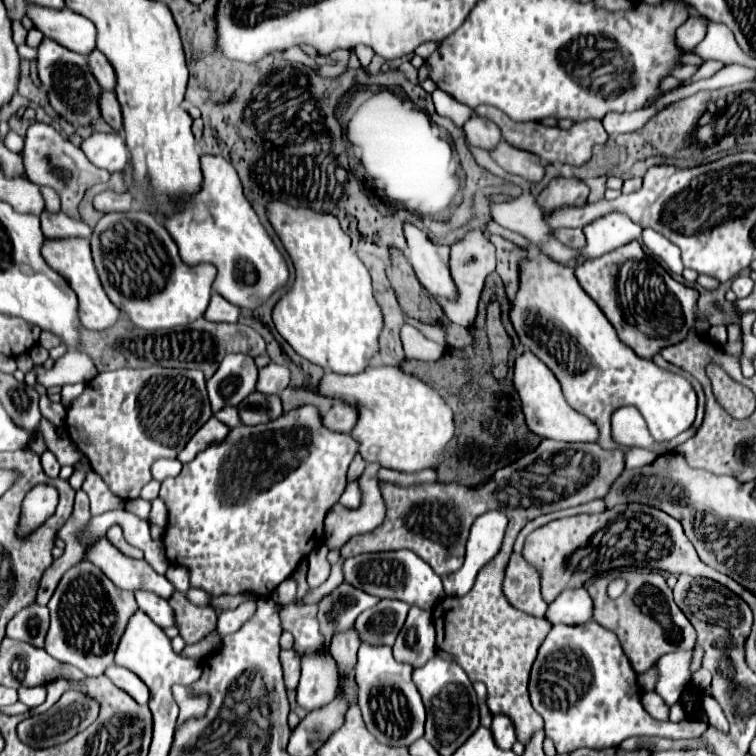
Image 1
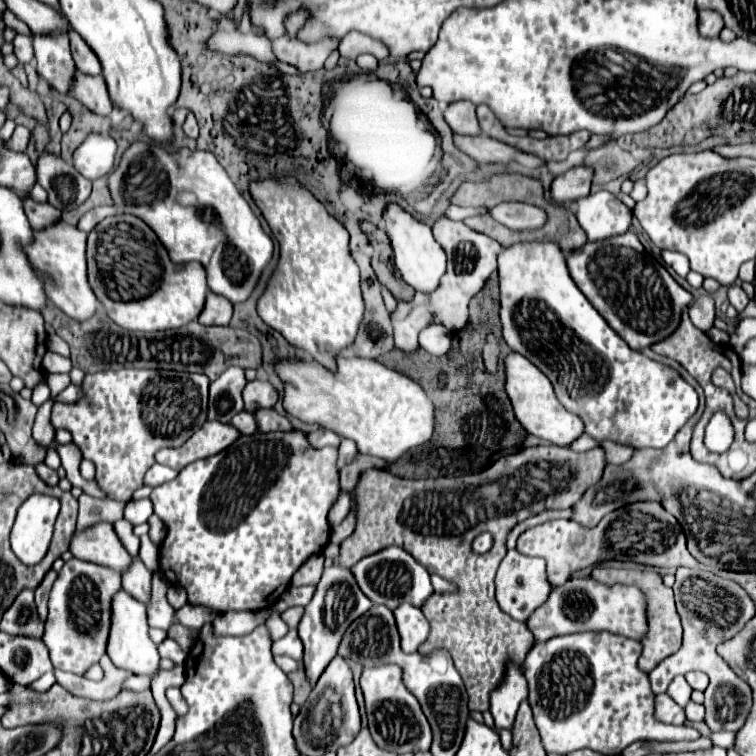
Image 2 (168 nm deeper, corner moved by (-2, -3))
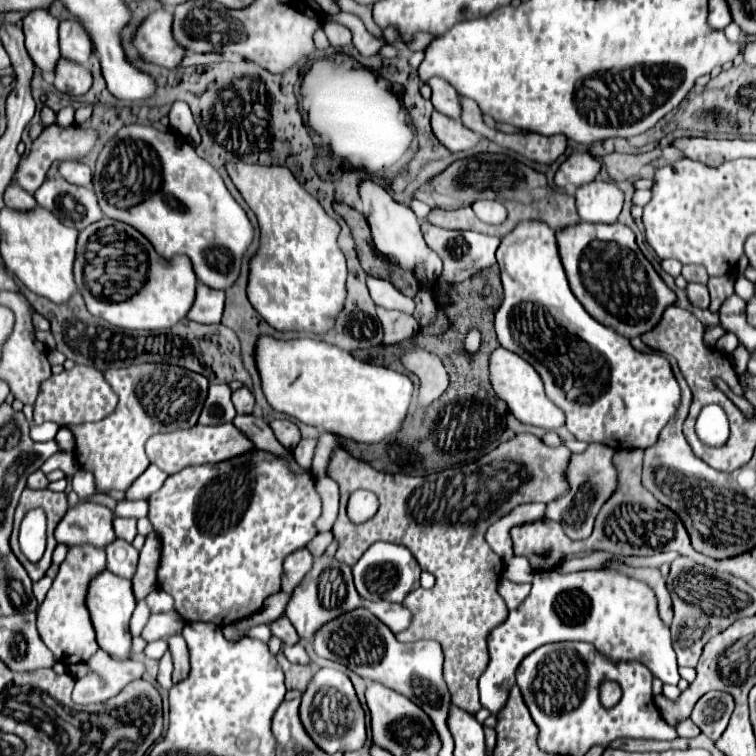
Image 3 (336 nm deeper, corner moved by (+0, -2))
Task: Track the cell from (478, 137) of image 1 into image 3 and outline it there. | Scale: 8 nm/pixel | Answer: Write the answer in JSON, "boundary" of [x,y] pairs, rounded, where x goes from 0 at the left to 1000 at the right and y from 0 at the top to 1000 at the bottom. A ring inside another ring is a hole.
{"boundary":[[[582,102],[566,104],[563,112],[569,112],[569,118],[571,118],[571,131],[569,134],[571,134],[574,144],[598,155],[598,157],[608,157],[608,131],[606,131],[603,118]]]}

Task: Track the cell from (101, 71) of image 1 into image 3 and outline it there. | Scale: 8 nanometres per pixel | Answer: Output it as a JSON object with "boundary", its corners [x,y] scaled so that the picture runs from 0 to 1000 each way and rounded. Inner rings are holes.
{"boundary":[[[87,25],[79,28],[79,70],[82,75],[101,81],[106,86],[116,86],[119,67],[122,67],[122,54],[116,44],[111,41],[108,30],[101,25]]]}

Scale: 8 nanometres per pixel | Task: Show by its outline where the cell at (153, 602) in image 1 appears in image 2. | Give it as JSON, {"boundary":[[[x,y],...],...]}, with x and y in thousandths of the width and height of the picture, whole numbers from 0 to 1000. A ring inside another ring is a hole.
{"boundary":[[[177,738],[175,749],[161,759],[161,778],[188,799],[198,799],[198,765],[201,757],[188,746],[185,738]]]}

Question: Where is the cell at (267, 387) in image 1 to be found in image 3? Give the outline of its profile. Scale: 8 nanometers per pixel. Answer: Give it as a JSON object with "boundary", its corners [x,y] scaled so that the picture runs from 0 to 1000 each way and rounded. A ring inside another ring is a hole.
{"boundary":[[[317,512],[315,517],[307,520],[307,533],[310,533],[315,549],[333,546],[333,541],[336,541],[336,522],[325,512]]]}

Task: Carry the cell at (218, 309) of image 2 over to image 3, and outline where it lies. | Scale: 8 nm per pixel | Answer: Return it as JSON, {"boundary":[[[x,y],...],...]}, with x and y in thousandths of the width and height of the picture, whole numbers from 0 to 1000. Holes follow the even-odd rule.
{"boundary":[[[262,374],[257,403],[251,406],[246,419],[259,427],[291,427],[294,409],[296,409],[296,385],[278,382],[270,374]]]}

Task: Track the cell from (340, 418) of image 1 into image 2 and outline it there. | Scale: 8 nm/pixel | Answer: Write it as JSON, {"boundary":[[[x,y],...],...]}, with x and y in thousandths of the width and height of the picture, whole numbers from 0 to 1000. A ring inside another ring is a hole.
{"boundary":[[[421,566],[418,571],[407,574],[407,582],[415,593],[429,593],[429,590],[450,590],[450,577],[434,566]]]}

